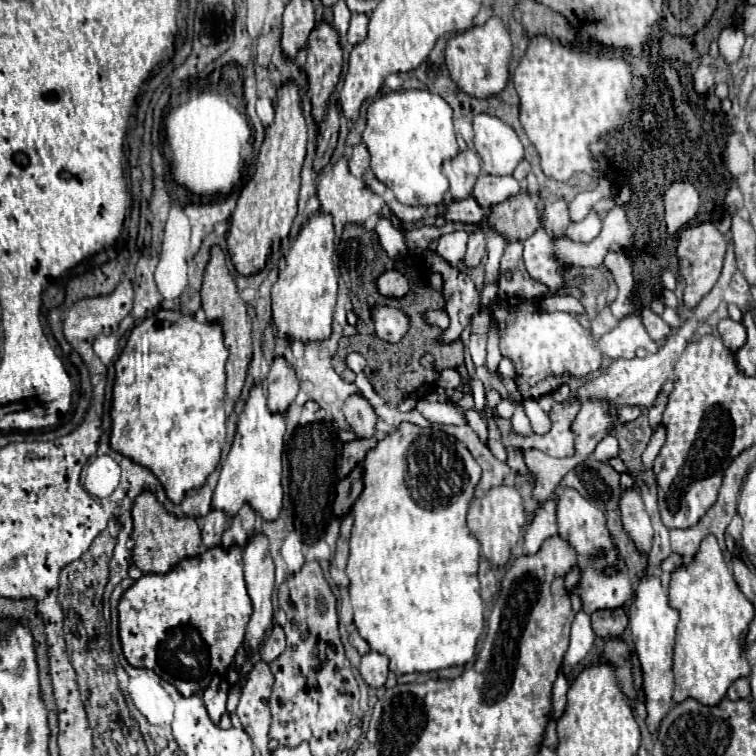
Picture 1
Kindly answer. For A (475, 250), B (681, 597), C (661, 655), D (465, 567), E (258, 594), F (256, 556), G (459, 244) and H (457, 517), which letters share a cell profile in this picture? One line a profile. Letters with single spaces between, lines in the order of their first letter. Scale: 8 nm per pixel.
A
B
C
D H
E F
G

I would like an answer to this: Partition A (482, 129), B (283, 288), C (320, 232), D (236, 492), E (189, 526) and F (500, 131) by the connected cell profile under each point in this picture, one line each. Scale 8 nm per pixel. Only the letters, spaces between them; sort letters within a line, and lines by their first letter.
A F
B C
D
E

